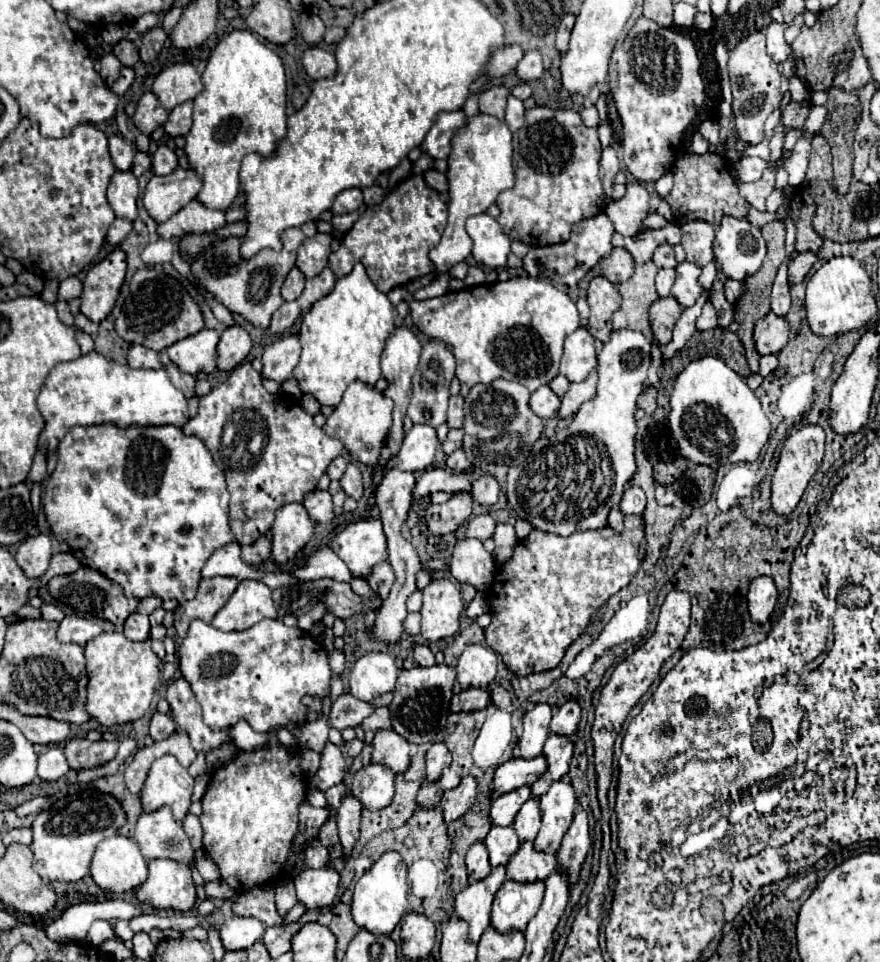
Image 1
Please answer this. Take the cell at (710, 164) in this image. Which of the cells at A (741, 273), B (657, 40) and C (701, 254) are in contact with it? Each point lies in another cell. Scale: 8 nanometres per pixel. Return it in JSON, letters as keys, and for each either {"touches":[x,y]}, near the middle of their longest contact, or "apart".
{"A":{"touches":[729,215]},"B":{"touches":[674,162]},"C":{"touches":[699,219]}}

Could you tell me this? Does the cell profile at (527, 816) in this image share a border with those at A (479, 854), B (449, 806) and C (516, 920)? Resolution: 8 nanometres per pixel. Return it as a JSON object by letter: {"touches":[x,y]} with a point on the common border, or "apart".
{"A":"apart","B":"apart","C":"apart"}

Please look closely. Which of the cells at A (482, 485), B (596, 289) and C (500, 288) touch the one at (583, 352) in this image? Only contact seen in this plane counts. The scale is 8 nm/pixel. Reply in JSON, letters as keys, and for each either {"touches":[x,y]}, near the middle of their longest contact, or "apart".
{"A":"apart","B":{"touches":[592,335]},"C":{"touches":[563,348]}}

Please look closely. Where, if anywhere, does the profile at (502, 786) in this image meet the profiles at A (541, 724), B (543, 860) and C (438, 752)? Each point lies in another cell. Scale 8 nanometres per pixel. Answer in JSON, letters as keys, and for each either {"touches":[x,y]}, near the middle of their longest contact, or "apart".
{"A":{"touches":[528,758]},"B":"apart","C":"apart"}

